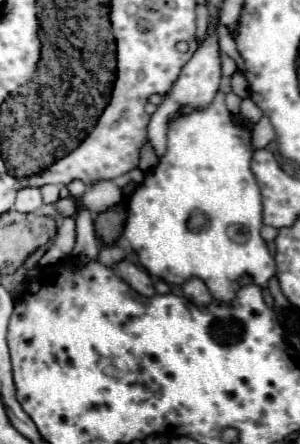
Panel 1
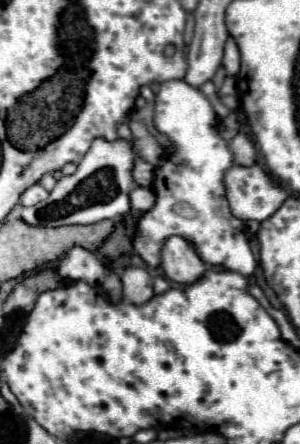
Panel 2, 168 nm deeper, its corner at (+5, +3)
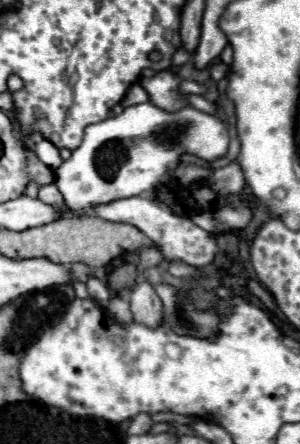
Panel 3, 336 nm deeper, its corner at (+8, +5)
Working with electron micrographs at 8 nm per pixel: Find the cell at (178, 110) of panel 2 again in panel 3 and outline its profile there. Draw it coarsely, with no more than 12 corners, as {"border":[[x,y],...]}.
{"border":[[172,72],[140,78],[150,102],[168,112],[186,106]]}

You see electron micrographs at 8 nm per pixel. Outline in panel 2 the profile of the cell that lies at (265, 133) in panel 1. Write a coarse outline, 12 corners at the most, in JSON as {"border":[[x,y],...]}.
{"border":[[239,132],[231,140],[235,164],[255,162],[253,138]]}

